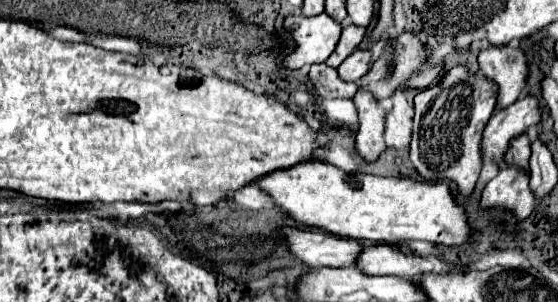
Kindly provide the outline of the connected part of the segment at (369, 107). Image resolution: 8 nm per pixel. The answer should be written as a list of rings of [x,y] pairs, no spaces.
[[[358,91],[354,95],[354,105],[358,109],[358,131],[354,135],[356,153],[372,163],[386,149],[382,139],[384,133],[384,109],[378,107],[376,99],[368,91]]]

